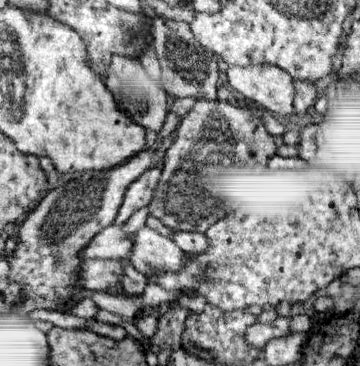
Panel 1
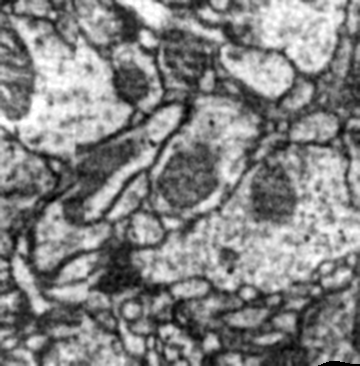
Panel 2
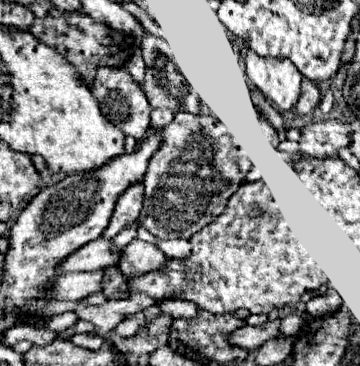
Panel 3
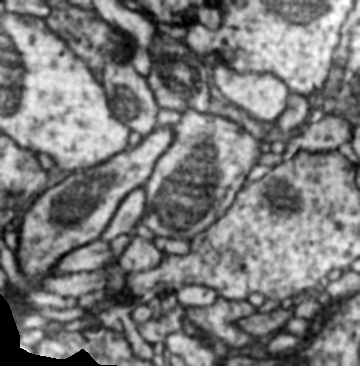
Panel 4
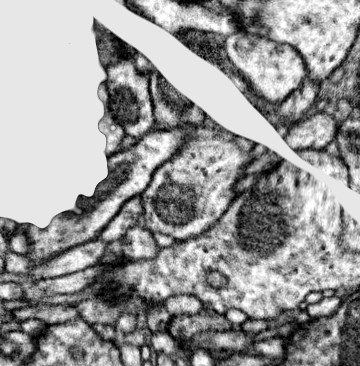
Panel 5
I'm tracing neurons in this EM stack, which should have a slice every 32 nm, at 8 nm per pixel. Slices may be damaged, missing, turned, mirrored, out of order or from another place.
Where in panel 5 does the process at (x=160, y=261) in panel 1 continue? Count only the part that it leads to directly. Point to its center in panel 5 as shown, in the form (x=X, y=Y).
(x=139, y=244)

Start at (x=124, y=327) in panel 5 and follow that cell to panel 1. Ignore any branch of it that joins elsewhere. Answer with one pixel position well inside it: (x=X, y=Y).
(x=147, y=325)

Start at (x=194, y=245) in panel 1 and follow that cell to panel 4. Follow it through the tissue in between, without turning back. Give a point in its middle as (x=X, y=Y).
(x=168, y=245)

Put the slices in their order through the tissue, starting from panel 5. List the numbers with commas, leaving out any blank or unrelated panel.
5, 2, 4, 3, 1

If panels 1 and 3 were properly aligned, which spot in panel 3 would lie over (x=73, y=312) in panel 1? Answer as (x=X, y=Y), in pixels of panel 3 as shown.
(x=52, y=328)

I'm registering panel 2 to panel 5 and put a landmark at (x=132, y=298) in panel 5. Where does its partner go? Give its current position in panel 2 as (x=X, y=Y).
(x=135, y=287)

